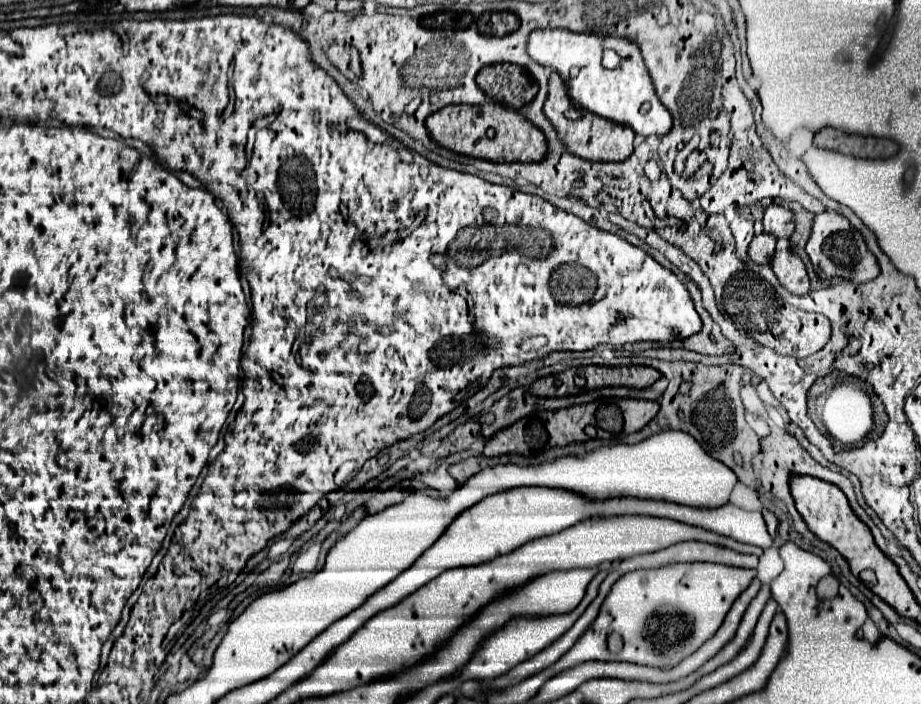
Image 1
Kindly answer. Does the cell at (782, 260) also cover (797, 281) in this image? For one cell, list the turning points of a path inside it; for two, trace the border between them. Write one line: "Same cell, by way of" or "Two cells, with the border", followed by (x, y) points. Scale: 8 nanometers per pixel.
Same cell, by way of (792, 270)

